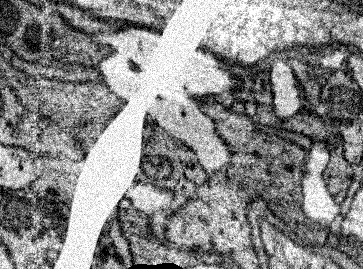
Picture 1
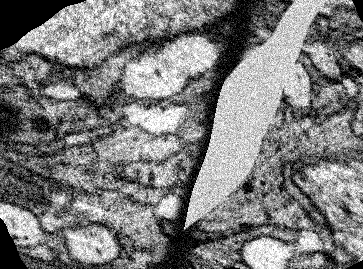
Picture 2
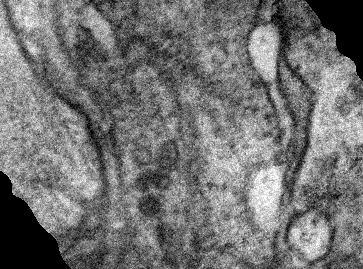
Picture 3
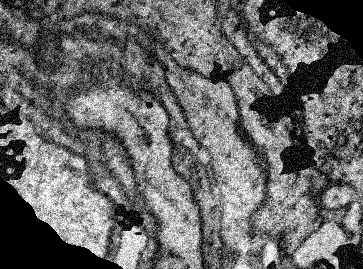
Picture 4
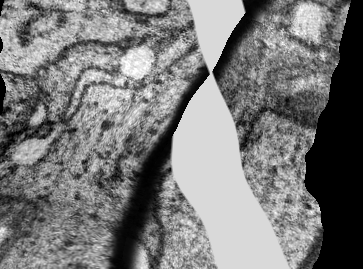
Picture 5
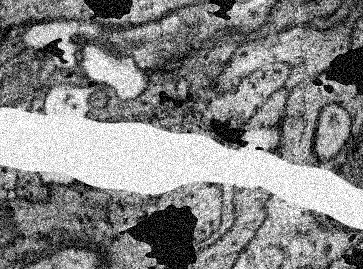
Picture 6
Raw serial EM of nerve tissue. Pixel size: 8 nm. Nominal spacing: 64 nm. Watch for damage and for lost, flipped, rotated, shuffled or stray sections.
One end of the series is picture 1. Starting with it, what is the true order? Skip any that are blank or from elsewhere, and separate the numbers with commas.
1, 2, 6, 5, 3, 4

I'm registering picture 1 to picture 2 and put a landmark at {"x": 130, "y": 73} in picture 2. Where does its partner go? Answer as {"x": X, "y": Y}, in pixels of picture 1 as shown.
{"x": 132, "y": 40}

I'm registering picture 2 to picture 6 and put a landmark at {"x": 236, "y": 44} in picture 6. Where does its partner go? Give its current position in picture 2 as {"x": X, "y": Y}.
{"x": 132, "y": 121}

